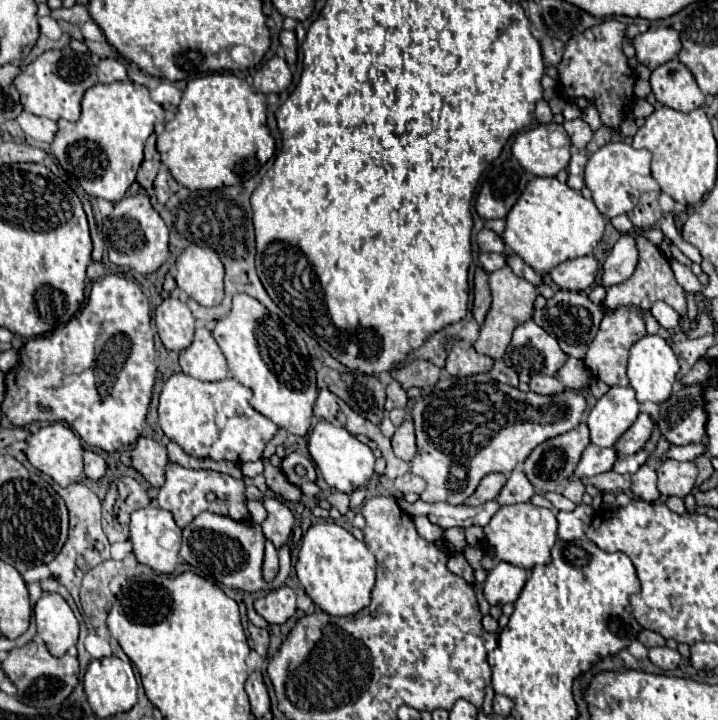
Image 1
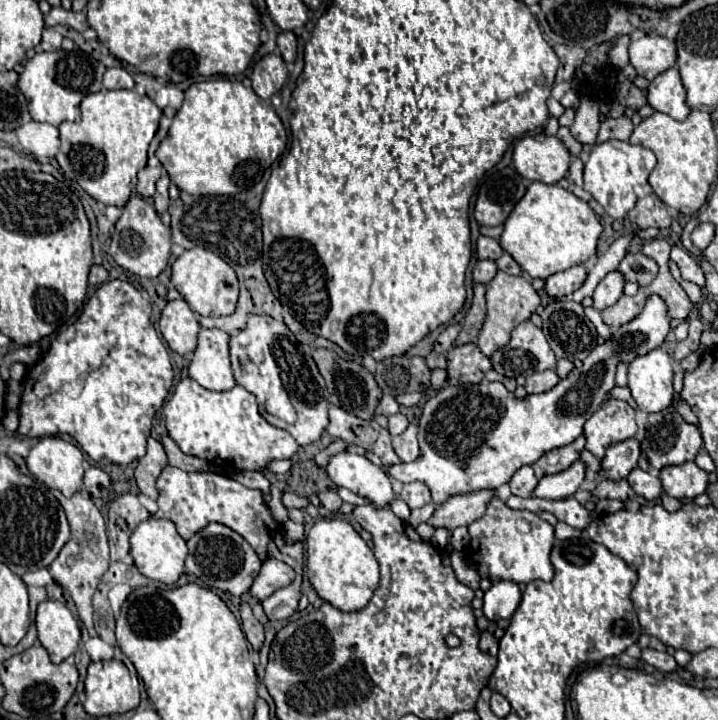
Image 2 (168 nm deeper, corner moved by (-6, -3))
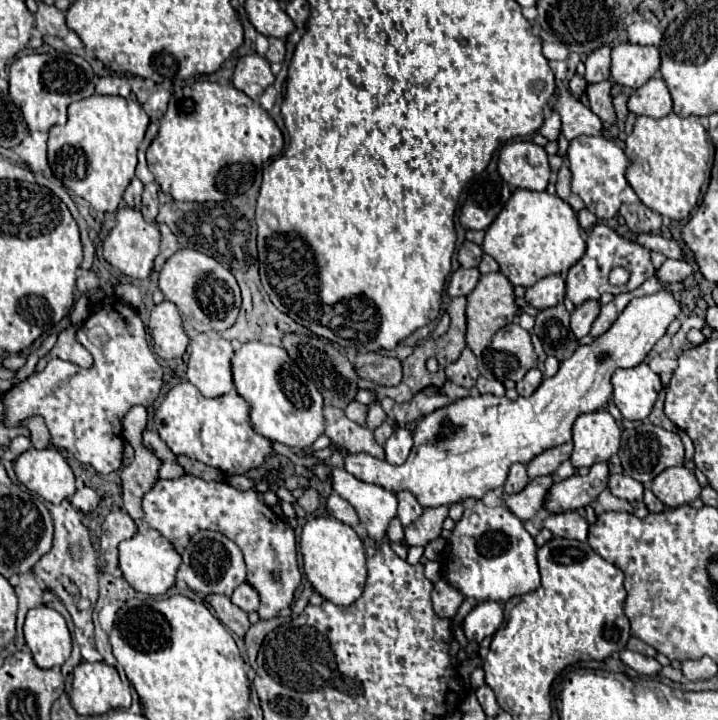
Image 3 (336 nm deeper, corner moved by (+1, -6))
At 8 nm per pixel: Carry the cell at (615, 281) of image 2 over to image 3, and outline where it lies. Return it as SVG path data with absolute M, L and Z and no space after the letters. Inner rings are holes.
M590 300L590 302L584 302L582 306L578 306L574 312L572 312L572 332L576 334L576 338L582 338L590 332L592 328L592 322L596 320L596 316L600 314L600 300Z

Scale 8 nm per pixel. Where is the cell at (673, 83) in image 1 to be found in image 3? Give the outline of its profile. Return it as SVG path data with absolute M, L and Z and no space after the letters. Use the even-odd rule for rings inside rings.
M662 76L650 78L642 88L638 88L630 100L628 110L636 116L650 116L650 118L664 118L672 112L672 96Z

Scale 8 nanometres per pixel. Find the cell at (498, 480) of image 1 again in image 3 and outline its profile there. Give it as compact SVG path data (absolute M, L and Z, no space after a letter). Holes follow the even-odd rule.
M436 506L436 508L426 508L424 514L418 518L418 522L412 522L406 526L406 542L410 546L426 546L428 542L436 540L442 532L442 524L448 518L450 506Z

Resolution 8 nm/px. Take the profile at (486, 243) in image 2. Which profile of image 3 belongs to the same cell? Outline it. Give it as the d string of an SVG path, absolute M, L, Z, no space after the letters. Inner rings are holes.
M464 242L460 252L458 252L458 262L464 268L474 268L474 266L478 266L482 262L482 256L484 256L484 252L482 252L482 248L478 244Z

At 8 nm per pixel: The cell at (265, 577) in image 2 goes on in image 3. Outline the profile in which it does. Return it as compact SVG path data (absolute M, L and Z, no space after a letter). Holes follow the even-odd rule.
M244 582L242 586L238 586L232 594L232 602L242 608L244 612L252 612L252 610L258 610L260 606L260 598L258 598L258 592L248 584Z

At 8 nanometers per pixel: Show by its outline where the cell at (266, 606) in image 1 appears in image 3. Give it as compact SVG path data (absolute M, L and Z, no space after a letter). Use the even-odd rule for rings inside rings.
M184 474L176 480L158 480L144 496L142 506L142 522L168 538L178 552L182 552L190 538L200 530L218 530L238 544L244 552L244 562L248 568L246 582L252 584L260 594L258 616L262 620L278 616L282 608L292 604L294 592L302 578L296 560L294 530L288 528L286 522L282 522L272 508L258 498L254 488L236 490L226 482L206 482L202 478ZM274 572L280 572L280 580L274 580Z

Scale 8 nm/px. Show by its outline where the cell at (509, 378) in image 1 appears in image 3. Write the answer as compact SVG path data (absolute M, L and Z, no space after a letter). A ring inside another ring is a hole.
M484 376L478 378L478 390L484 394L484 392L490 392L490 394L496 394L496 396L504 396L504 386L496 380L486 380Z

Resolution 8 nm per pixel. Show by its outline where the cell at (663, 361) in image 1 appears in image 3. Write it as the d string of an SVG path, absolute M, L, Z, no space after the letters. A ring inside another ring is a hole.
M642 362L634 368L618 368L612 374L614 402L626 420L644 420L654 408L662 390L660 376Z

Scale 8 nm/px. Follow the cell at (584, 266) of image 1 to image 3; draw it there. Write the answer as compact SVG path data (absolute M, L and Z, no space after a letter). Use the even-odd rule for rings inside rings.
M552 274L530 286L526 290L526 300L530 306L536 306L540 310L550 308L564 302L564 290L566 290L564 278L560 274Z

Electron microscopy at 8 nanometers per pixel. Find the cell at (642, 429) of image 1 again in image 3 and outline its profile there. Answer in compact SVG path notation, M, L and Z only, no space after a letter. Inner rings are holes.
M596 462L586 476L574 474L566 480L556 482L550 488L546 508L550 512L578 510L590 504L602 490L606 490L606 482L610 478L608 462Z

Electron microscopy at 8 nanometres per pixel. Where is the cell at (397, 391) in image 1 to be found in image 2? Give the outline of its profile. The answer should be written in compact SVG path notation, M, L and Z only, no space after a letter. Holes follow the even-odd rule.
M385 393L383 397L381 397L381 401L377 403L377 407L375 407L375 415L379 417L379 415L385 415L385 417L389 417L389 415L395 415L399 411L399 405L397 405L397 401L395 401L395 397L391 395L391 393Z

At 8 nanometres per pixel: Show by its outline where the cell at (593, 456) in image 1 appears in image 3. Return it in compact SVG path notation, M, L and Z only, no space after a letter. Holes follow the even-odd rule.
M538 476L522 492L504 494L504 502L520 520L530 520L540 510L544 510L552 484L554 484L552 476Z

